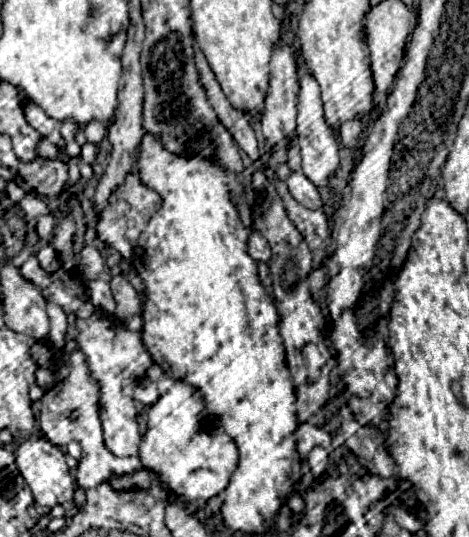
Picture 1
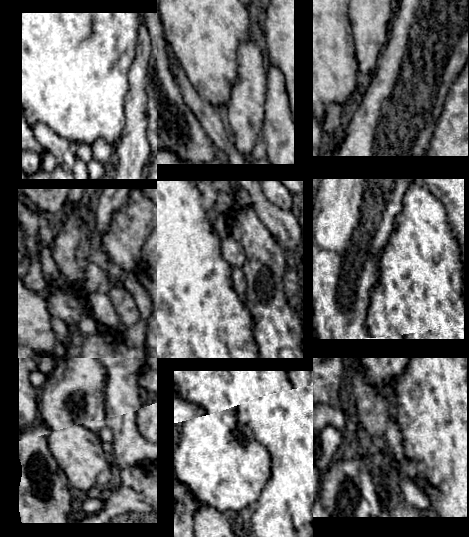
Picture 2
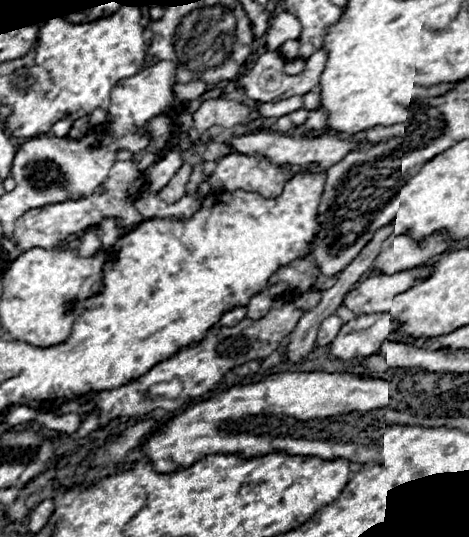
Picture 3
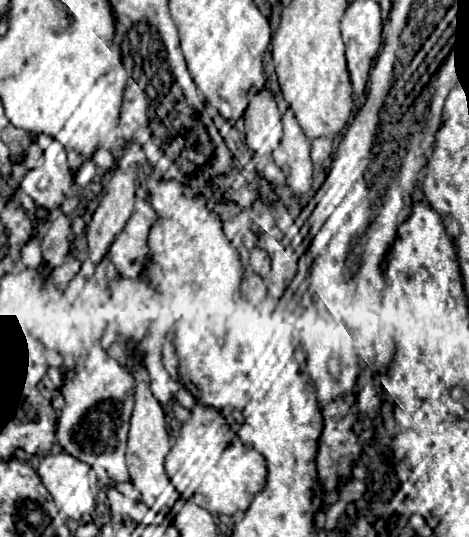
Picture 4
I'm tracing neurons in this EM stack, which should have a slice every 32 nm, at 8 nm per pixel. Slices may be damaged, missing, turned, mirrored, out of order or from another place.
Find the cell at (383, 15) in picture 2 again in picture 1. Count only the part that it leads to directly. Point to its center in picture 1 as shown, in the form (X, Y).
(387, 29)

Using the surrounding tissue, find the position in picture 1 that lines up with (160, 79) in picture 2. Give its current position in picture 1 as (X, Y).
(194, 92)

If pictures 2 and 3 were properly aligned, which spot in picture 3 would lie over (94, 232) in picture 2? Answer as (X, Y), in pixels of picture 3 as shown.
(239, 138)

